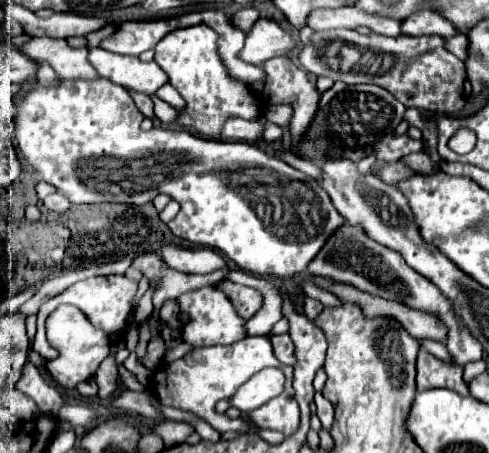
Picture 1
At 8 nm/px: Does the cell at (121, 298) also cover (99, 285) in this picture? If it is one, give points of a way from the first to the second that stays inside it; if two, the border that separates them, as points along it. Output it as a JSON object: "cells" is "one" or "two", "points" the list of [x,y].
{"cells":"one","points":[[112,292]]}

